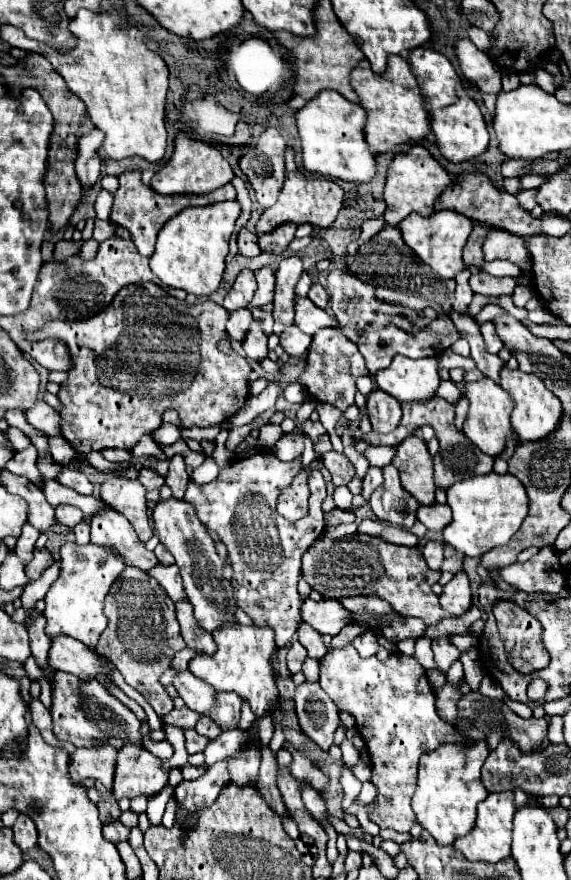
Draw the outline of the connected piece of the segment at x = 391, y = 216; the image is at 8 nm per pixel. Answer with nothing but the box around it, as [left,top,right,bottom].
[384,146,452,226]

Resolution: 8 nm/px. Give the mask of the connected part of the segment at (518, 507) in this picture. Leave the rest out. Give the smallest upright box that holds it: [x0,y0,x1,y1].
[442,472,528,558]

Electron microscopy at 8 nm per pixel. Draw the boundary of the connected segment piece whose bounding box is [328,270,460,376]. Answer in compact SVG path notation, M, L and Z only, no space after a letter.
M332 270L328 274L328 292L330 292L330 308L342 328L342 334L352 340L360 354L366 360L366 368L374 376L382 368L388 368L394 356L402 354L408 358L428 358L438 356L448 350L458 338L460 332L452 324L452 320L430 320L434 314L432 308L422 312L414 312L404 306L382 304L374 296L374 288L366 282L360 282L348 270Z

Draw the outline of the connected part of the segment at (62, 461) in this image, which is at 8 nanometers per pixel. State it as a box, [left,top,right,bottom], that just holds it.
[46,436,76,466]

